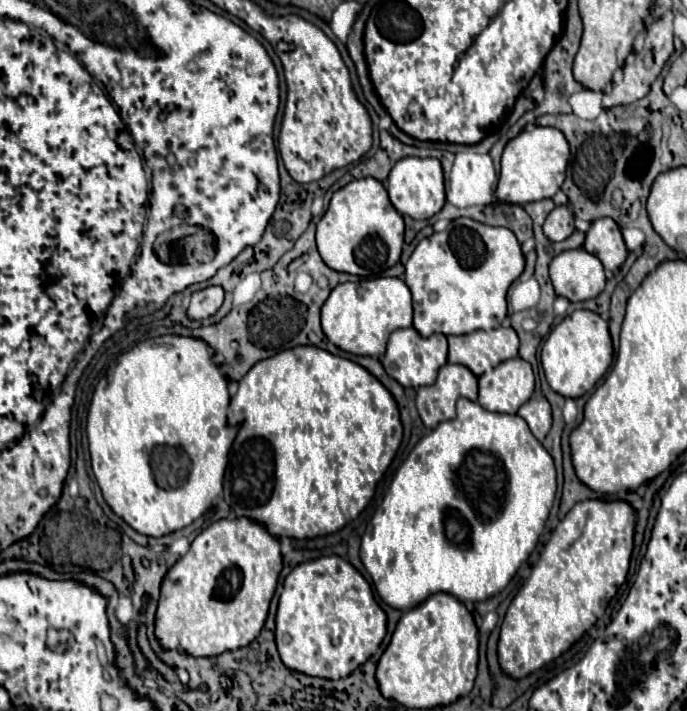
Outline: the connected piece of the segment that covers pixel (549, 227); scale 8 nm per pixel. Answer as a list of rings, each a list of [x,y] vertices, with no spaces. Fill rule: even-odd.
[[[557,206],[551,210],[551,214],[547,216],[545,224],[543,224],[543,232],[547,236],[547,240],[551,242],[561,242],[567,236],[571,236],[571,232],[575,230],[573,226],[573,212],[569,210],[569,206]]]

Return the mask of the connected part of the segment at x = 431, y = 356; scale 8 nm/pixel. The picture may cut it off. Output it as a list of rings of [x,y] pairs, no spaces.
[[[415,328],[395,330],[387,342],[387,352],[381,358],[385,372],[405,388],[419,388],[419,386],[433,384],[437,370],[445,362],[447,362],[447,338],[443,334],[433,334],[429,338],[421,338]]]

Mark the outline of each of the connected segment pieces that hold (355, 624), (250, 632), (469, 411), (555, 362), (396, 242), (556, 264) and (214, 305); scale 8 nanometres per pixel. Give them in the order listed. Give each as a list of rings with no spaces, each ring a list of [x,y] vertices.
[[[323,556],[295,566],[285,578],[277,606],[275,642],[279,656],[287,668],[307,676],[339,680],[339,678],[347,678],[353,670],[357,670],[377,652],[387,632],[385,626],[387,626],[385,612],[375,602],[367,580],[347,560],[339,556]]]
[[[217,520],[207,526],[193,542],[185,556],[181,556],[165,574],[155,612],[155,638],[165,650],[183,652],[191,658],[211,658],[227,650],[237,650],[251,644],[267,618],[269,602],[273,598],[279,572],[283,568],[279,540],[271,536],[261,524],[251,520]]]
[[[459,398],[457,400],[457,418],[449,420],[449,422],[441,422],[435,430],[431,430],[425,438],[421,438],[417,442],[417,446],[411,450],[411,454],[407,456],[407,460],[397,470],[397,474],[389,486],[389,492],[383,498],[383,506],[377,508],[375,516],[371,518],[367,530],[361,538],[361,562],[363,562],[365,570],[369,572],[379,598],[385,604],[389,604],[391,608],[397,608],[403,612],[419,606],[423,600],[427,600],[427,596],[433,596],[435,592],[447,592],[447,594],[455,596],[459,602],[483,602],[487,598],[499,594],[509,584],[509,580],[515,576],[519,566],[527,560],[527,556],[533,552],[533,548],[539,540],[539,534],[545,528],[547,516],[551,512],[555,490],[557,490],[557,482],[555,482],[553,458],[539,444],[539,440],[535,440],[535,436],[527,428],[527,422],[521,416],[489,412],[489,410],[481,408],[477,402]]]
[[[575,310],[563,318],[547,336],[541,348],[541,366],[549,386],[567,398],[579,398],[589,392],[613,362],[613,344],[607,322],[591,310]]]
[[[361,178],[333,194],[325,216],[317,224],[317,248],[331,270],[375,278],[399,262],[403,228],[403,218],[393,208],[385,186],[375,178]]]
[[[583,248],[561,252],[549,264],[549,276],[557,296],[569,302],[597,298],[605,288],[605,272],[599,258]]]
[[[209,286],[191,296],[191,304],[187,308],[189,320],[205,320],[211,318],[223,304],[223,288]]]

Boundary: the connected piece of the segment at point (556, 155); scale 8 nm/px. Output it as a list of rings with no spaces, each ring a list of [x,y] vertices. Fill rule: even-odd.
[[[535,126],[531,132],[521,132],[509,140],[501,156],[501,174],[495,188],[495,198],[507,204],[529,204],[543,198],[551,198],[559,192],[569,160],[569,144],[557,128]]]

